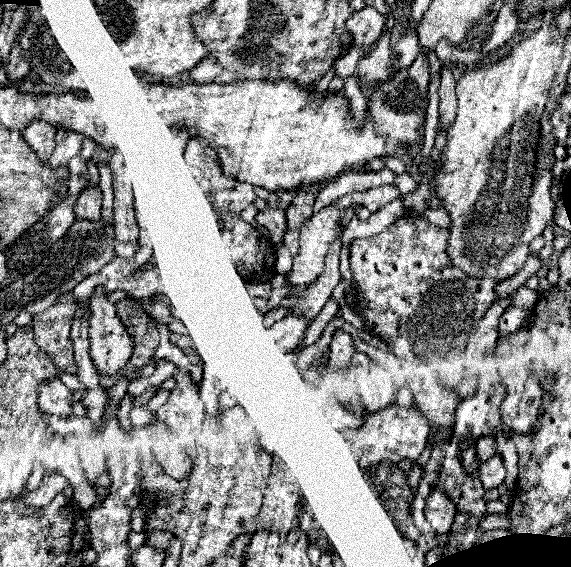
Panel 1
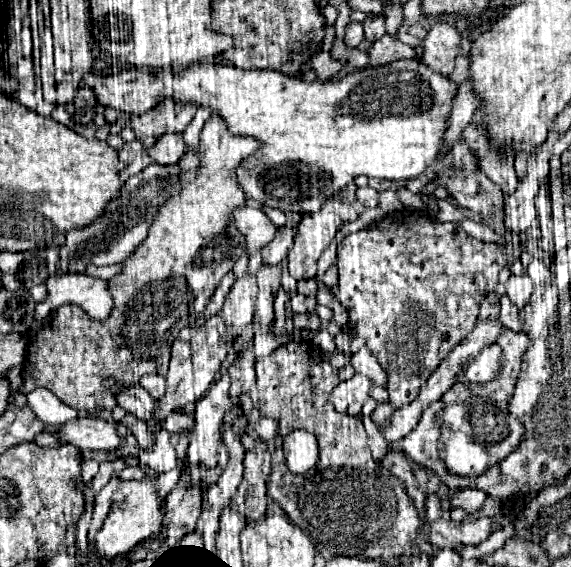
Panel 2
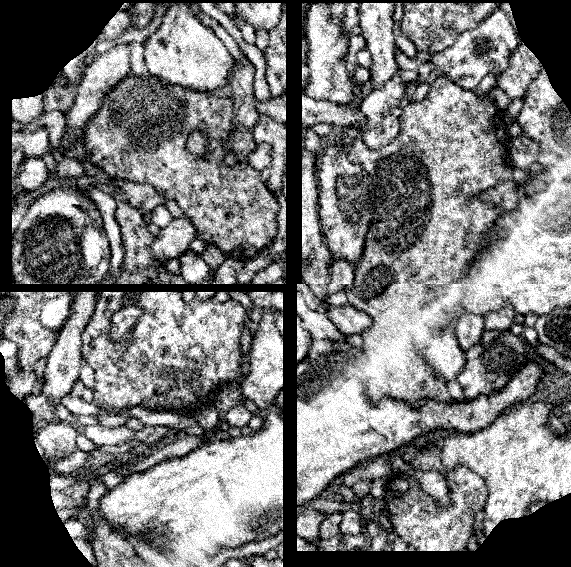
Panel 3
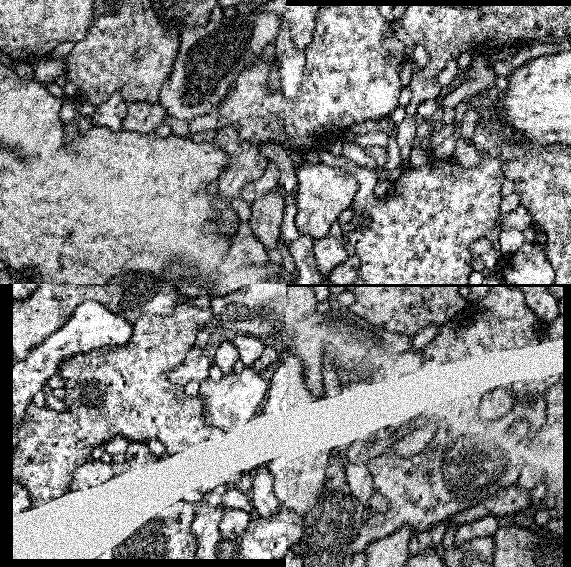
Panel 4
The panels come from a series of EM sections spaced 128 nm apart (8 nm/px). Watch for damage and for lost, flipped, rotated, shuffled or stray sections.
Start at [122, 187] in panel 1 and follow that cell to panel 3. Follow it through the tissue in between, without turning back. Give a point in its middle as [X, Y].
[490, 363]

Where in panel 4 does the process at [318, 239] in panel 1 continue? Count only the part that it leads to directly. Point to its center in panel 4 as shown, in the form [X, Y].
[324, 194]

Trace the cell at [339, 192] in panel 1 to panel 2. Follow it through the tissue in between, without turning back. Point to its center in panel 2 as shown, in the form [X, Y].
[271, 255]

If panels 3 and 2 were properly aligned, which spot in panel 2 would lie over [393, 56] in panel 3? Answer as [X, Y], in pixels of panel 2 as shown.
[95, 452]

